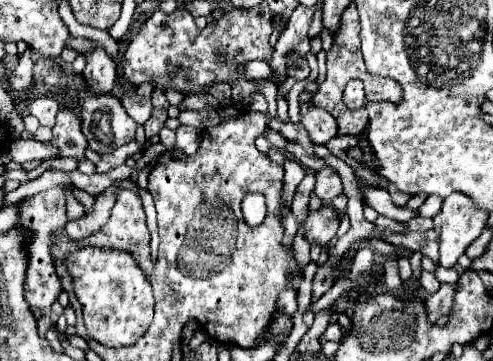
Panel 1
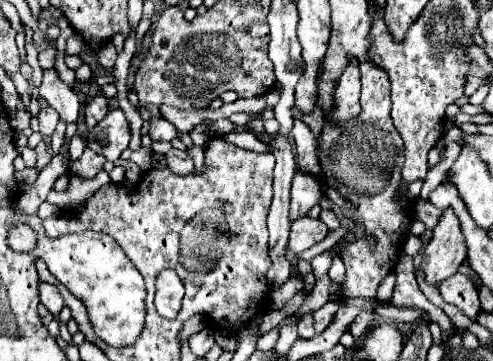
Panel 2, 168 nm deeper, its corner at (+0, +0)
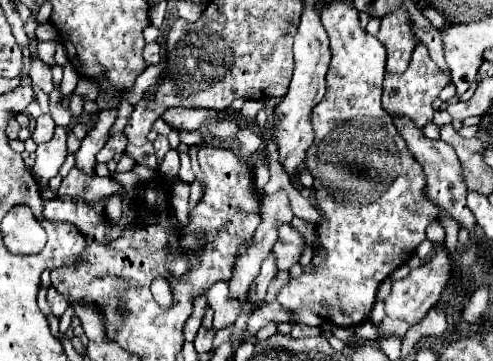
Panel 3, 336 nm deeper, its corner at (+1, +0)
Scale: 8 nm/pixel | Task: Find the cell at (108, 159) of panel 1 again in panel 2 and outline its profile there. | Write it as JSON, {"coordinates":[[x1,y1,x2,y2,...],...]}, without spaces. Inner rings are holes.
{"coordinates":[[86,148,84,154,70,164,70,172,78,178,94,178,102,170,104,162,106,162,104,156,100,156,96,152,92,152,90,148]]}

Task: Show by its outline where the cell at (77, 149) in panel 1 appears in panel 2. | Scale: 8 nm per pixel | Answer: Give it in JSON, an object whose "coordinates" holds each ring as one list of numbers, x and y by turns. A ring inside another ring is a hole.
{"coordinates":[[44,70,42,84,40,84,40,98,44,98,66,124,78,120,78,110,80,110,80,100,76,92,58,78,56,70]]}

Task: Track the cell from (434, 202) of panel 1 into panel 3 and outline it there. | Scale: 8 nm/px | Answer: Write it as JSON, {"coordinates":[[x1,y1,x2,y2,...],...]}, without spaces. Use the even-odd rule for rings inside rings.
{"coordinates":[[397,118,395,120,395,126,399,130,399,134,405,138,411,154,423,164,423,170,425,170,425,176,427,176,427,198,445,214,449,214,461,228,467,228,467,230,473,230,477,224,475,224,475,218,471,216,471,210,467,208,467,202,465,202,465,192,467,192,467,184,463,184,463,174,461,174,461,168,459,168,459,158,455,156,455,150,445,144,443,140,429,140,423,136,421,130,417,130,411,120,407,118]]}

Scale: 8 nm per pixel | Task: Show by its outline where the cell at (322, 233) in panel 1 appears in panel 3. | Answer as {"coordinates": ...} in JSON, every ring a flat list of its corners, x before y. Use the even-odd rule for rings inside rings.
{"coordinates":[[283,224,279,228,279,238,273,246,273,252,277,254,279,270,289,270,295,262,299,262,305,248,307,244,305,244,303,234,295,230,291,224]]}

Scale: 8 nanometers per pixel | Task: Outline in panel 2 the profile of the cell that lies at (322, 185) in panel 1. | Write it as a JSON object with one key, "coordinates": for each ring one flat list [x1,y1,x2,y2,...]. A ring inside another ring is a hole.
{"coordinates":[[296,172,290,188,290,216,292,220,306,216,308,210,322,200,322,182,304,172]]}

